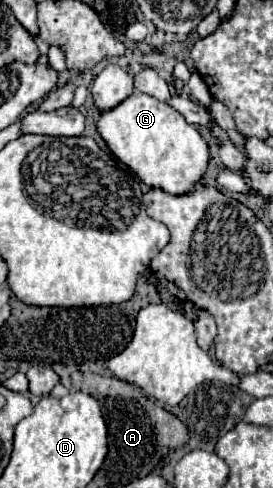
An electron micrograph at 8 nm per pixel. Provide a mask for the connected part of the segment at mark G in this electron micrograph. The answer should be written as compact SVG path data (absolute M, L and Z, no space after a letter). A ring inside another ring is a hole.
M132 93L118 107L102 113L96 125L110 151L148 187L160 187L170 195L184 195L190 193L208 171L210 149L196 125L186 123L174 107L156 97Z

